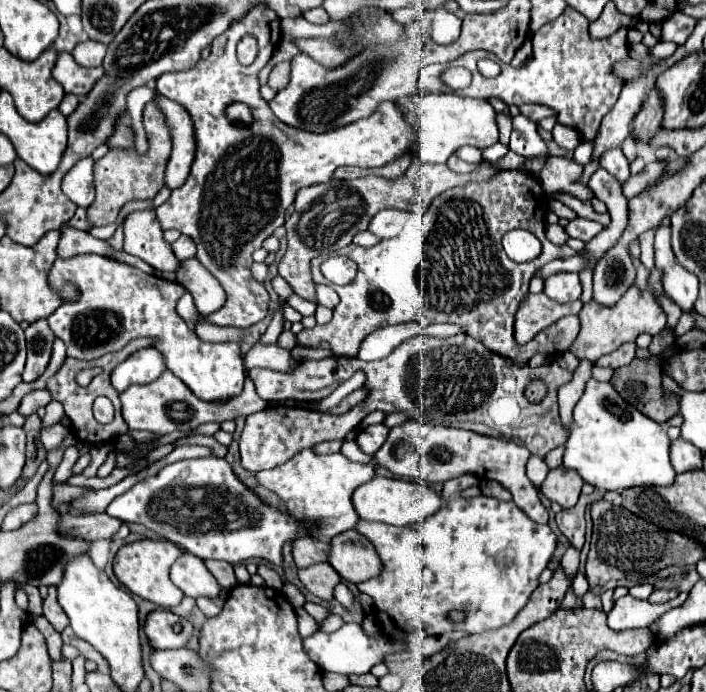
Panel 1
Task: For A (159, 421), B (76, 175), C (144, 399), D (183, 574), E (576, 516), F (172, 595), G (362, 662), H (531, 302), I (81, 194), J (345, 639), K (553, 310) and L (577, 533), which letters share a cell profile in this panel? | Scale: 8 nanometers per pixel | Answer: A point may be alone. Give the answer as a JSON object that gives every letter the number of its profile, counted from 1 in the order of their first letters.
{"A":1,"B":2,"C":1,"D":3,"E":4,"F":5,"G":6,"H":7,"I":2,"J":6,"K":7,"L":4}

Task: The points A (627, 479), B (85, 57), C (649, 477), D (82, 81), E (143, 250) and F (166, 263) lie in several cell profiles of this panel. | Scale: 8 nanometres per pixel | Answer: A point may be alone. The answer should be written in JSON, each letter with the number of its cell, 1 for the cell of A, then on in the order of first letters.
{"A":1,"B":2,"C":1,"D":3,"E":4,"F":4}

